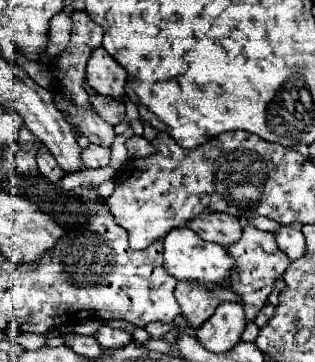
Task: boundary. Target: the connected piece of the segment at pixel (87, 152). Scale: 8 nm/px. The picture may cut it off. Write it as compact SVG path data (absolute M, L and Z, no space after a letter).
M89 145L81 153L81 159L85 161L87 167L105 167L109 165L109 157L111 157L111 151L99 145Z

